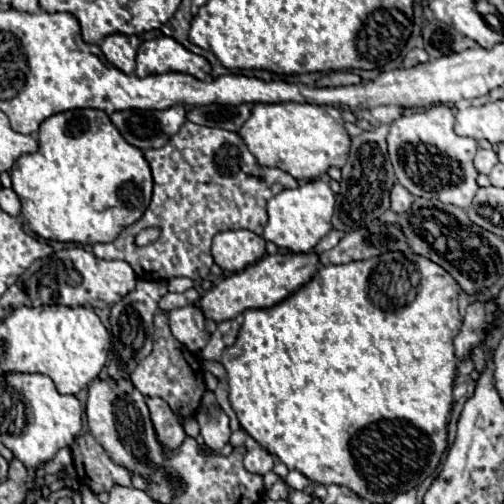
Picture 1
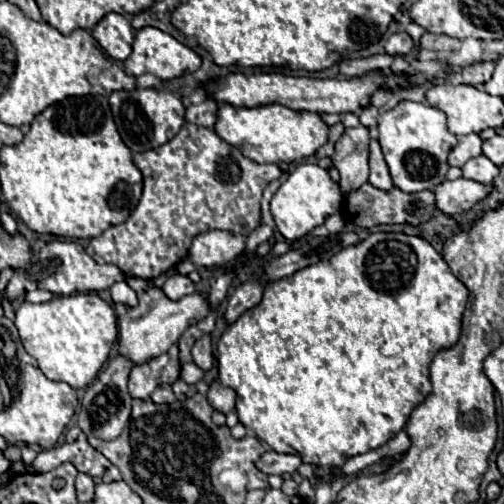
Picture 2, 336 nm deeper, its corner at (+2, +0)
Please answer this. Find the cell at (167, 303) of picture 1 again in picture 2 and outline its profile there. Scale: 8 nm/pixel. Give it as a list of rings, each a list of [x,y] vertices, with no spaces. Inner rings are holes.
[[[175,275],[175,277],[169,277],[169,279],[165,281],[163,293],[165,293],[169,299],[177,301],[177,299],[181,299],[181,297],[185,297],[185,295],[195,293],[195,285],[189,281],[189,277],[185,277],[185,275]]]

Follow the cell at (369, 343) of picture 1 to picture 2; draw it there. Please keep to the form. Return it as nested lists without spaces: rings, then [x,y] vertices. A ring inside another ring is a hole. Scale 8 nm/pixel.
[[[373,233],[351,249],[339,251],[327,261],[319,261],[305,269],[299,269],[291,277],[269,281],[263,293],[263,301],[243,313],[235,323],[227,327],[217,343],[219,381],[237,393],[237,415],[239,423],[251,429],[261,441],[265,441],[277,453],[299,453],[303,463],[317,467],[343,467],[347,457],[355,457],[387,445],[407,423],[411,411],[431,395],[429,365],[441,349],[457,345],[461,337],[461,317],[467,305],[467,287],[451,273],[443,257],[421,237],[405,233]]]

